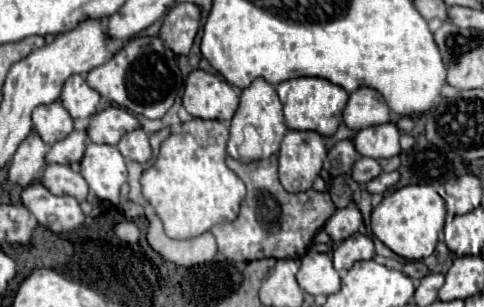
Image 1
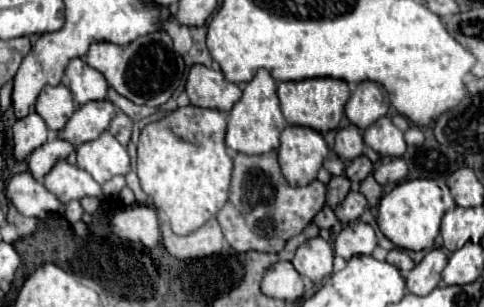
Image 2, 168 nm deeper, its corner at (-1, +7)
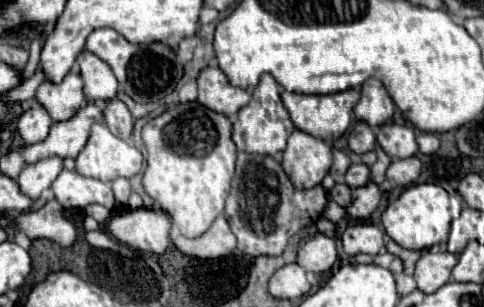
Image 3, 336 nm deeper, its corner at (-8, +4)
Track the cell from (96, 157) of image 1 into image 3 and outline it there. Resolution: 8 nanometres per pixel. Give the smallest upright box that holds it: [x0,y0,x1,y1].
[76,124,142,182]

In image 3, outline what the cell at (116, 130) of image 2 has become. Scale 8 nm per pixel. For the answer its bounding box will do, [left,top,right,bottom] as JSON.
[104,100,134,140]

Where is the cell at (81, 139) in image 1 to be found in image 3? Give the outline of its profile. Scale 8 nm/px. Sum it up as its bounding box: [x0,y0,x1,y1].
[18,156,64,198]

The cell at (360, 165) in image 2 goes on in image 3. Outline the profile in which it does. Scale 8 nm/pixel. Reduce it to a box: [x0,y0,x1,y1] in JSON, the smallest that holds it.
[346,162,370,188]

